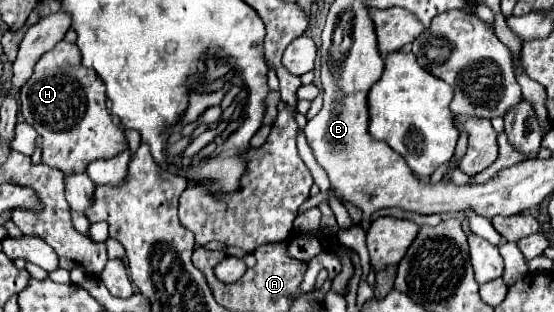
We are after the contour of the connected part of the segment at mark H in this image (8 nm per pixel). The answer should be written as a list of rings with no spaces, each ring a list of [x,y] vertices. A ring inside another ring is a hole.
[[[59,42],[53,50],[45,52],[33,68],[31,78],[21,88],[21,114],[25,122],[31,124],[41,136],[41,150],[43,150],[43,164],[59,168],[65,174],[71,172],[85,172],[87,164],[93,160],[107,160],[117,156],[127,148],[127,140],[121,128],[117,128],[111,120],[111,114],[105,106],[105,84],[99,80],[95,70],[89,70],[81,64],[81,54],[77,44]]]

